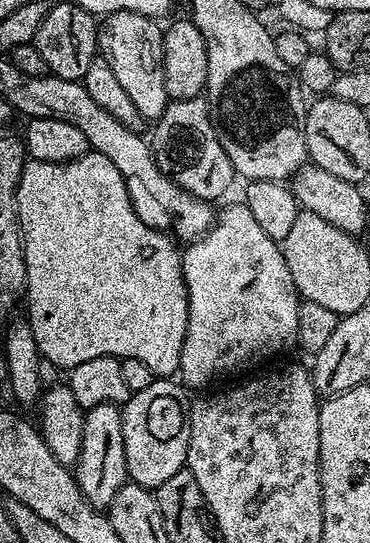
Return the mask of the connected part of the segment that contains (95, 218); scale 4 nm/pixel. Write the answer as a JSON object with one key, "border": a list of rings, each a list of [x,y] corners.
{"border":[[[90,150],[89,154],[81,155],[69,163],[48,163],[33,159],[26,162],[21,170],[21,180],[17,185],[17,216],[21,222],[21,240],[25,246],[25,289],[24,294],[29,295],[29,315],[27,322],[33,330],[35,345],[38,346],[40,358],[46,364],[54,363],[57,367],[68,369],[75,365],[83,365],[83,361],[91,361],[91,357],[114,355],[119,360],[134,359],[142,363],[157,377],[173,377],[181,370],[181,354],[183,353],[183,337],[187,333],[189,320],[189,298],[187,285],[183,277],[181,264],[182,252],[178,244],[166,232],[156,231],[147,226],[135,213],[131,205],[131,197],[127,193],[127,185],[123,181],[123,173],[107,161],[97,151]]]}

